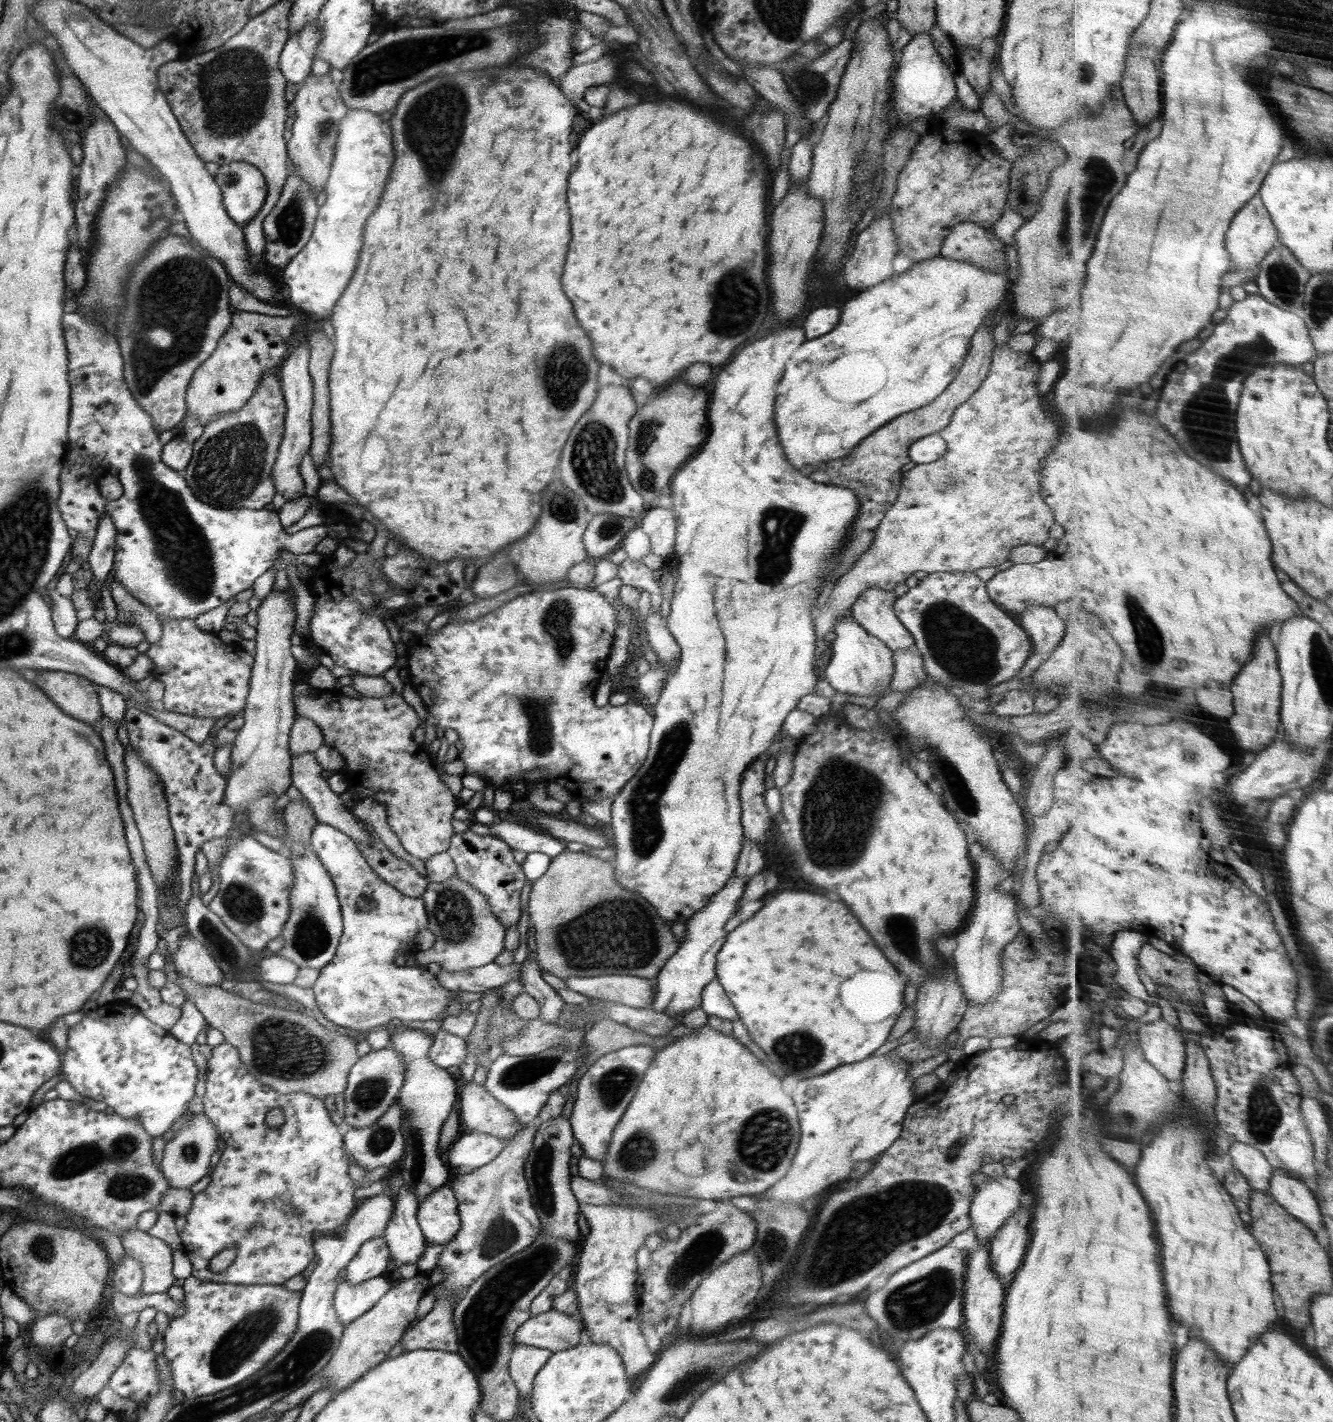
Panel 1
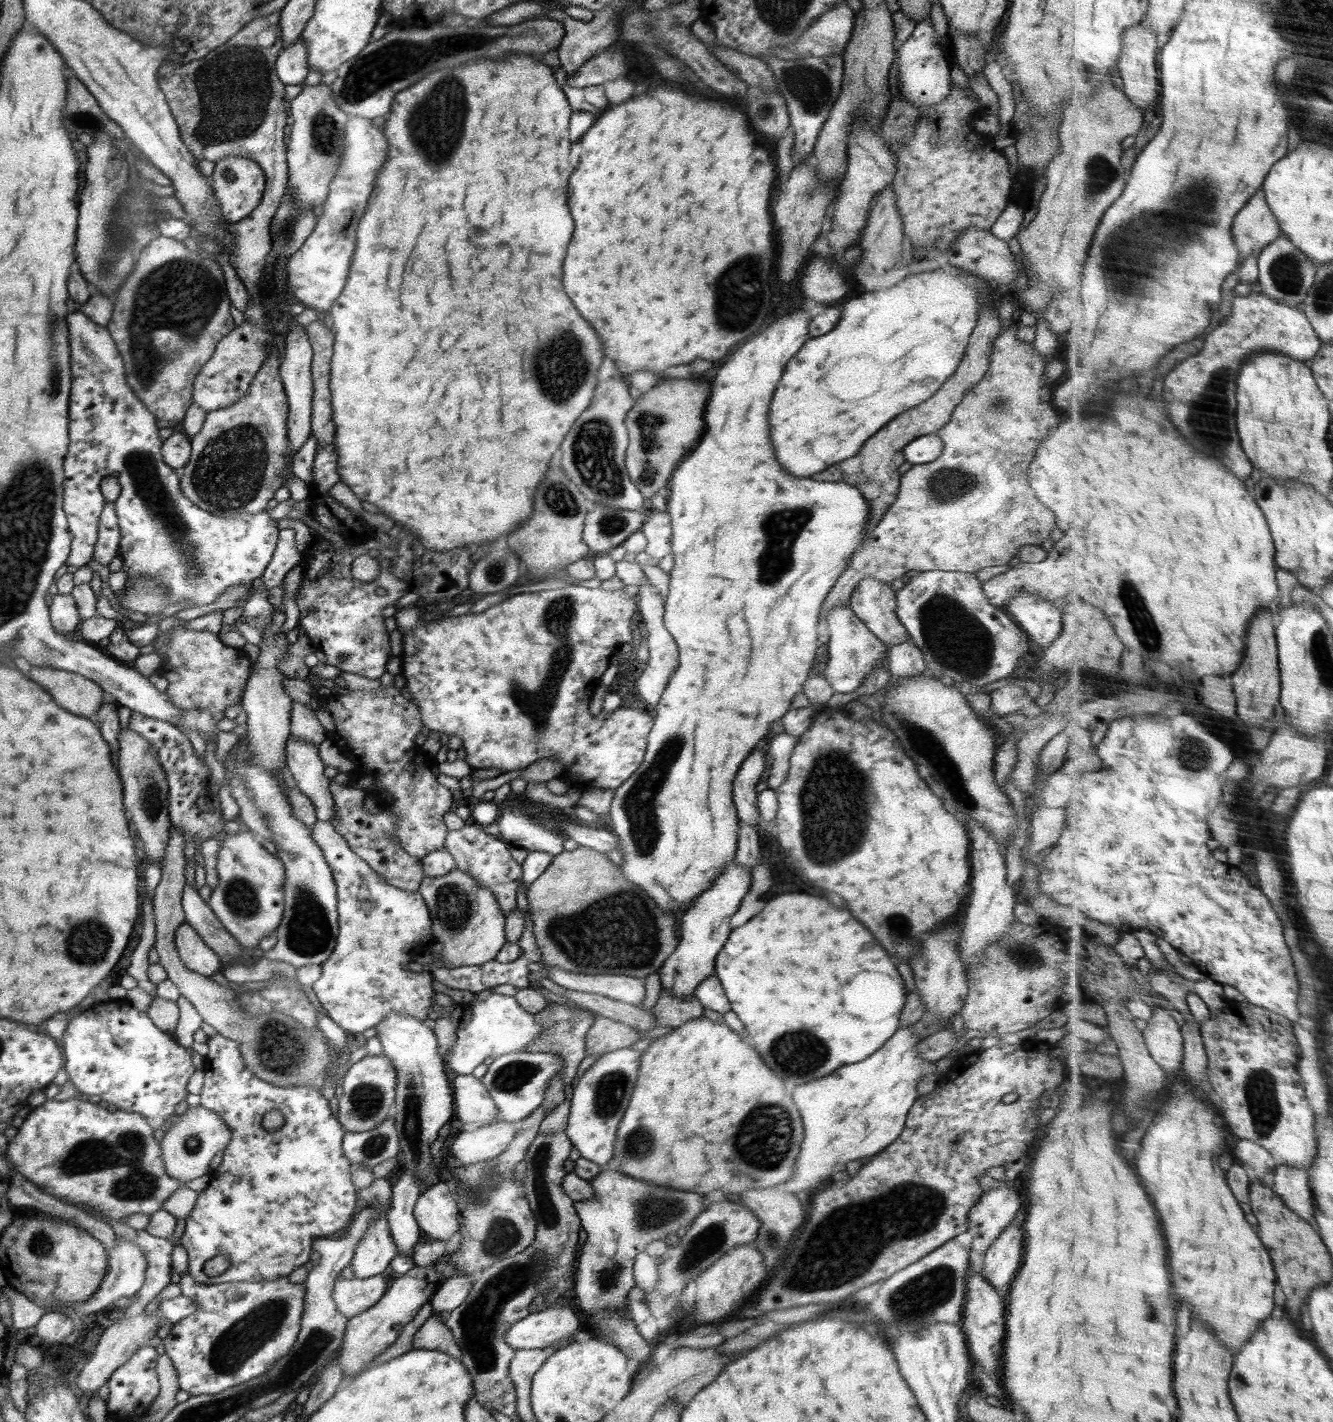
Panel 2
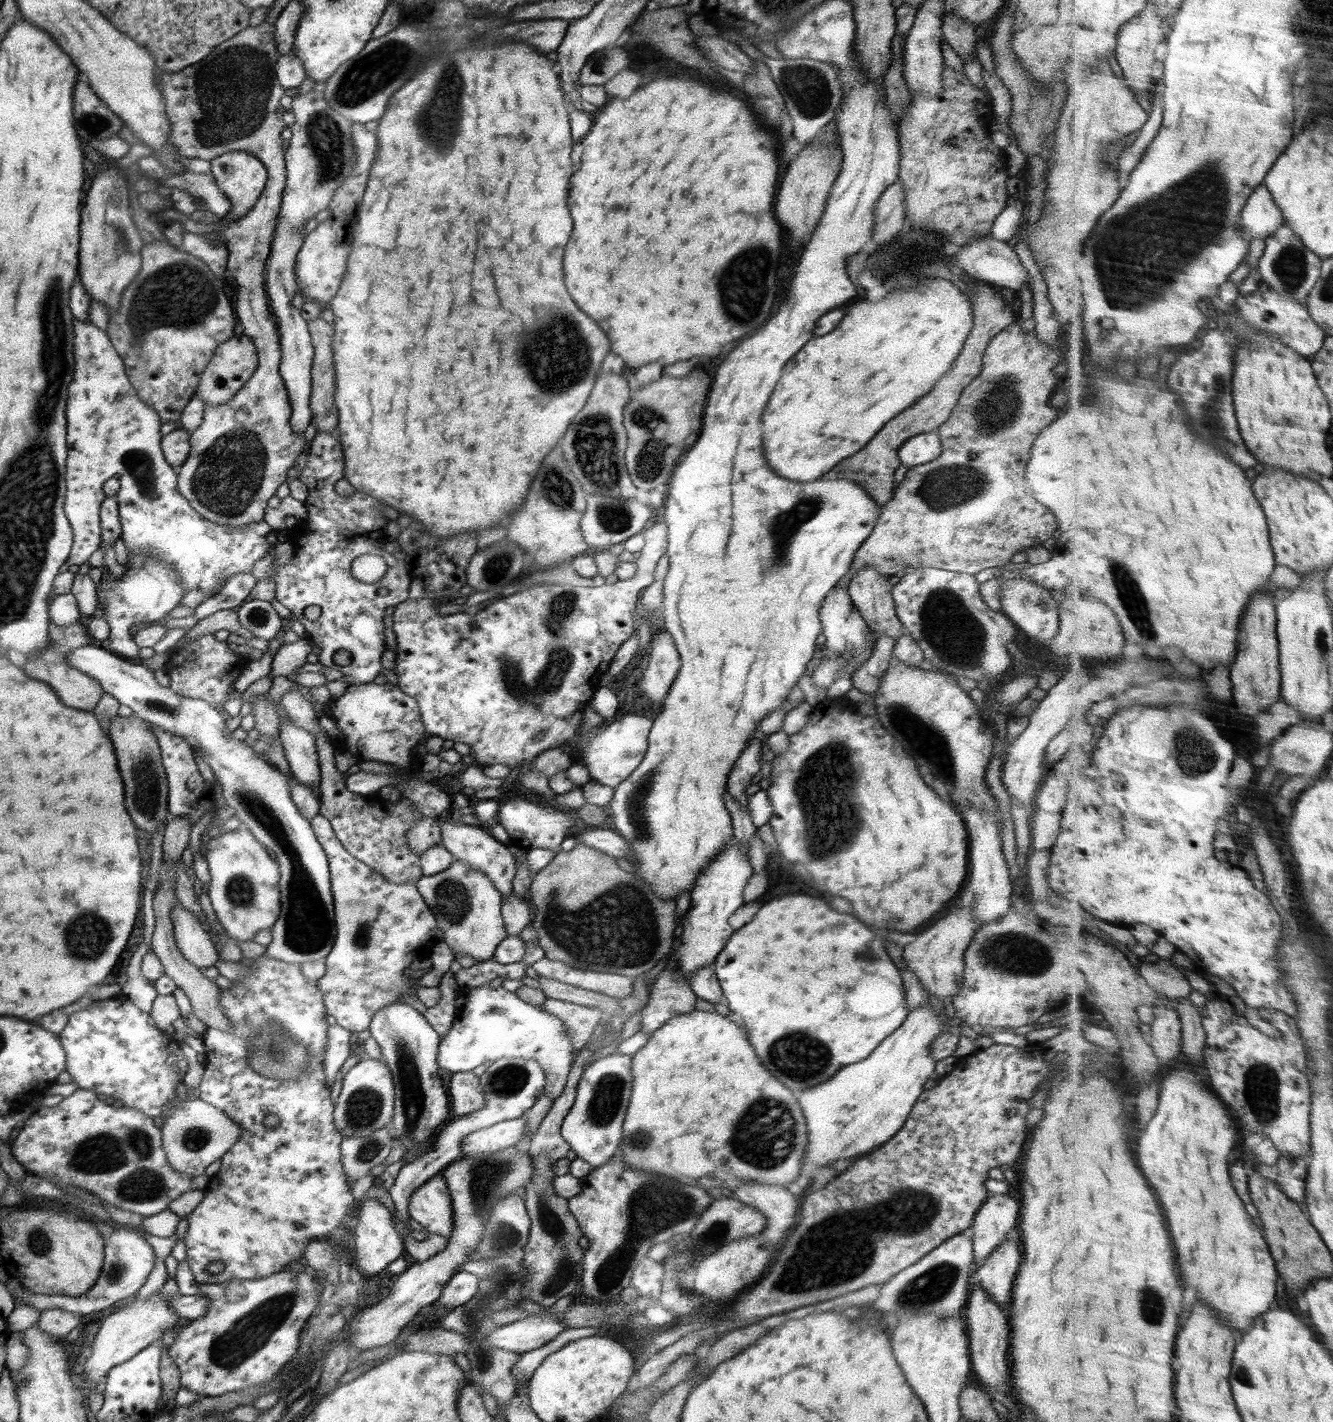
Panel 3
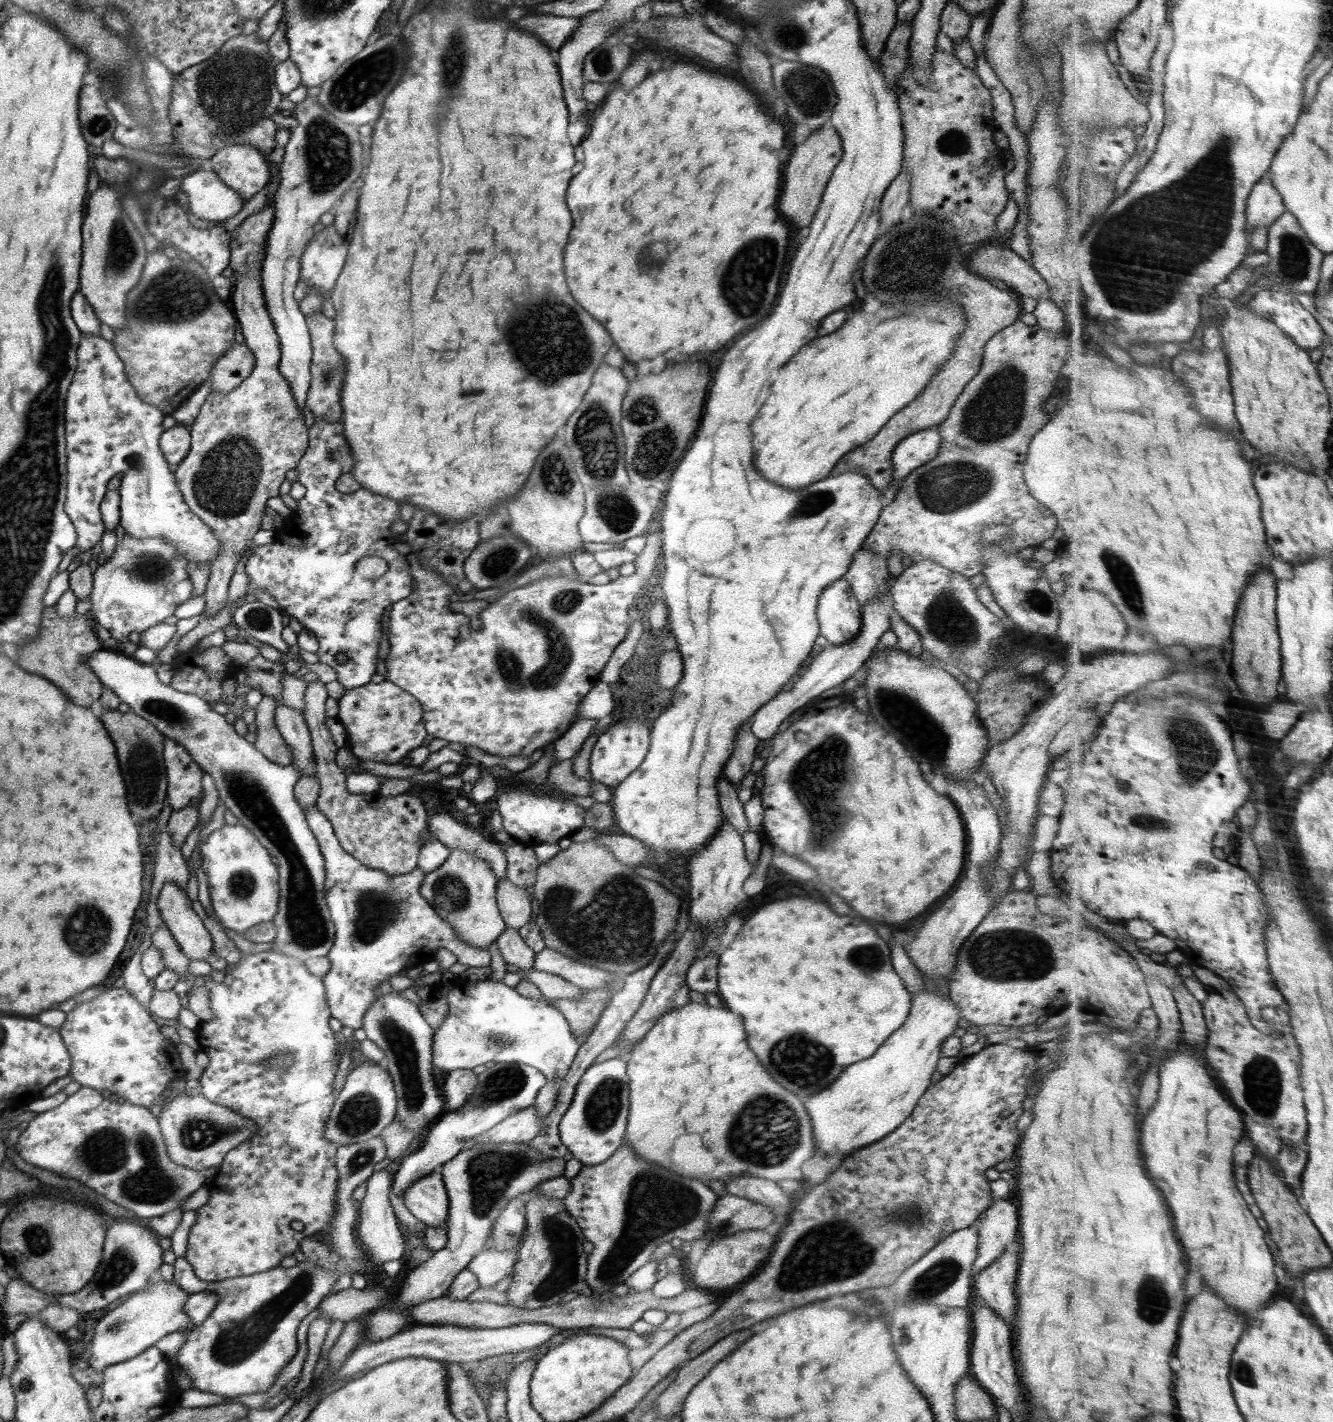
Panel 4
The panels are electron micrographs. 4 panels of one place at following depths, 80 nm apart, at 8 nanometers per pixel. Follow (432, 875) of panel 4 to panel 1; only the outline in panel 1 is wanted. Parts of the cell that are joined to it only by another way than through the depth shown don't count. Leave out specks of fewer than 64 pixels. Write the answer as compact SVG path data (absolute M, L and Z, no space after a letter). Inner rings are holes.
M458 876L440 883L430 883L421 897L428 914L428 930L435 937L432 948L416 952L419 966L458 972L490 964L505 949L506 927L490 911L488 899Z

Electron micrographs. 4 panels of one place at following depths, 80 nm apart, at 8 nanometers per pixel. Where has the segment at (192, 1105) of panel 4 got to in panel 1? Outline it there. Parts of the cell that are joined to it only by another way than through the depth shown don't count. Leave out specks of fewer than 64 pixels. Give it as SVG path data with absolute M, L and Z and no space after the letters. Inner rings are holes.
M192 1113L190 1121L185 1122L173 1139L165 1144L165 1151L159 1162L162 1174L166 1177L169 1186L190 1189L203 1176L208 1175L212 1170L211 1165L215 1163L217 1157L216 1150L220 1148L218 1140L222 1142L218 1129L214 1127L214 1123L205 1113Z

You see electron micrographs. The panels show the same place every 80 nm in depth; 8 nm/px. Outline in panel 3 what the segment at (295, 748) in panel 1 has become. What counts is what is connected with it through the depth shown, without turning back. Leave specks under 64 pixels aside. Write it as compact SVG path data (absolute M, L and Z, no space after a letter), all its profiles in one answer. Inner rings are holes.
M295 682L295 686L281 696L281 708L296 726L318 736L323 728L315 715L314 704L307 697L306 690L300 689L299 686L300 684Z

